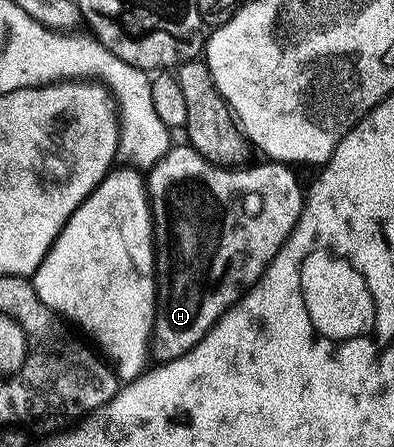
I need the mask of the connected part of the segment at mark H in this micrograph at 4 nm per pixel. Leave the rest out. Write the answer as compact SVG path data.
M176 143L168 152L149 169L145 176L145 191L153 201L153 211L151 213L151 223L153 225L153 275L155 277L155 314L153 317L153 340L163 347L164 357L174 358L187 352L194 346L212 327L215 320L219 318L243 295L244 291L262 275L268 261L279 252L279 247L284 243L288 233L293 226L301 210L305 199L304 189L299 189L299 180L287 169L288 165L283 162L262 162L263 164L252 163L250 166L240 166L238 168L220 168L217 164L210 164L197 149L188 146L186 143Z

